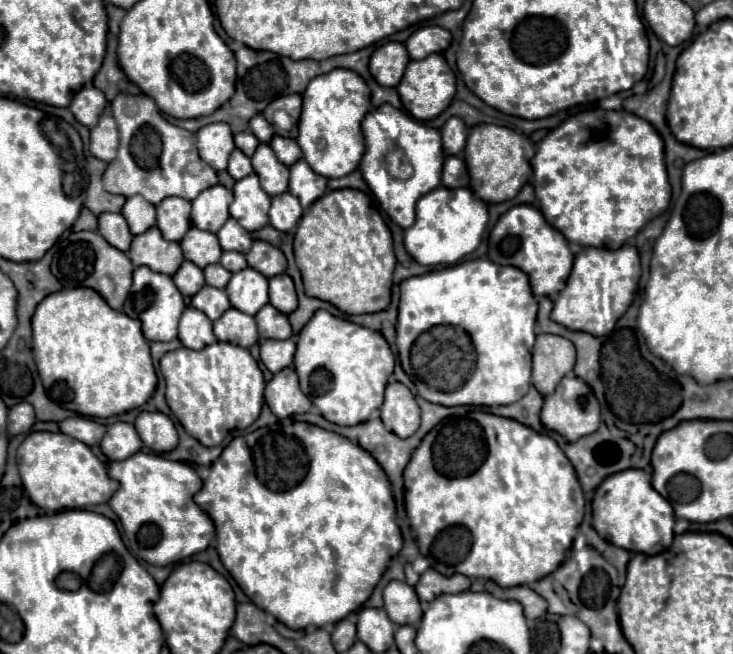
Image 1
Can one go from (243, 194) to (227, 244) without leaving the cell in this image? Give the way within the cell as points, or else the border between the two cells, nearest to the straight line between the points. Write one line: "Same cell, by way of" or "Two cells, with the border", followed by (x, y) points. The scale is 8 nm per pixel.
Two cells, with the border (231, 216), (235, 220), (238, 220), (238, 223), (242, 225), (242, 227), (246, 229), (246, 231), (250, 232)

